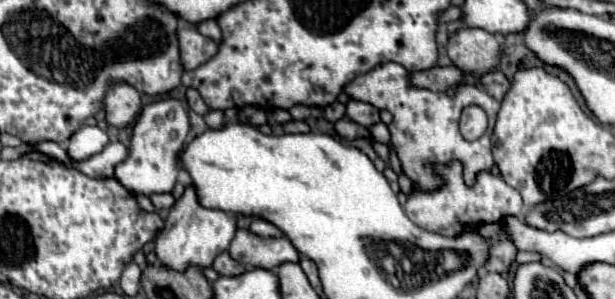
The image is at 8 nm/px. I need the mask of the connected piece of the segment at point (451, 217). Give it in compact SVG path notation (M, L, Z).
M460 161L434 165L434 171L444 179L442 187L438 187L436 191L420 191L414 187L412 193L408 195L408 203L404 205L406 215L422 229L452 237L466 231L474 231L478 225L500 223L508 215L522 217L524 213L524 203L522 203L520 193L514 187L510 187L500 175L494 175L490 171L480 171L476 177L476 183L468 187L462 179Z

